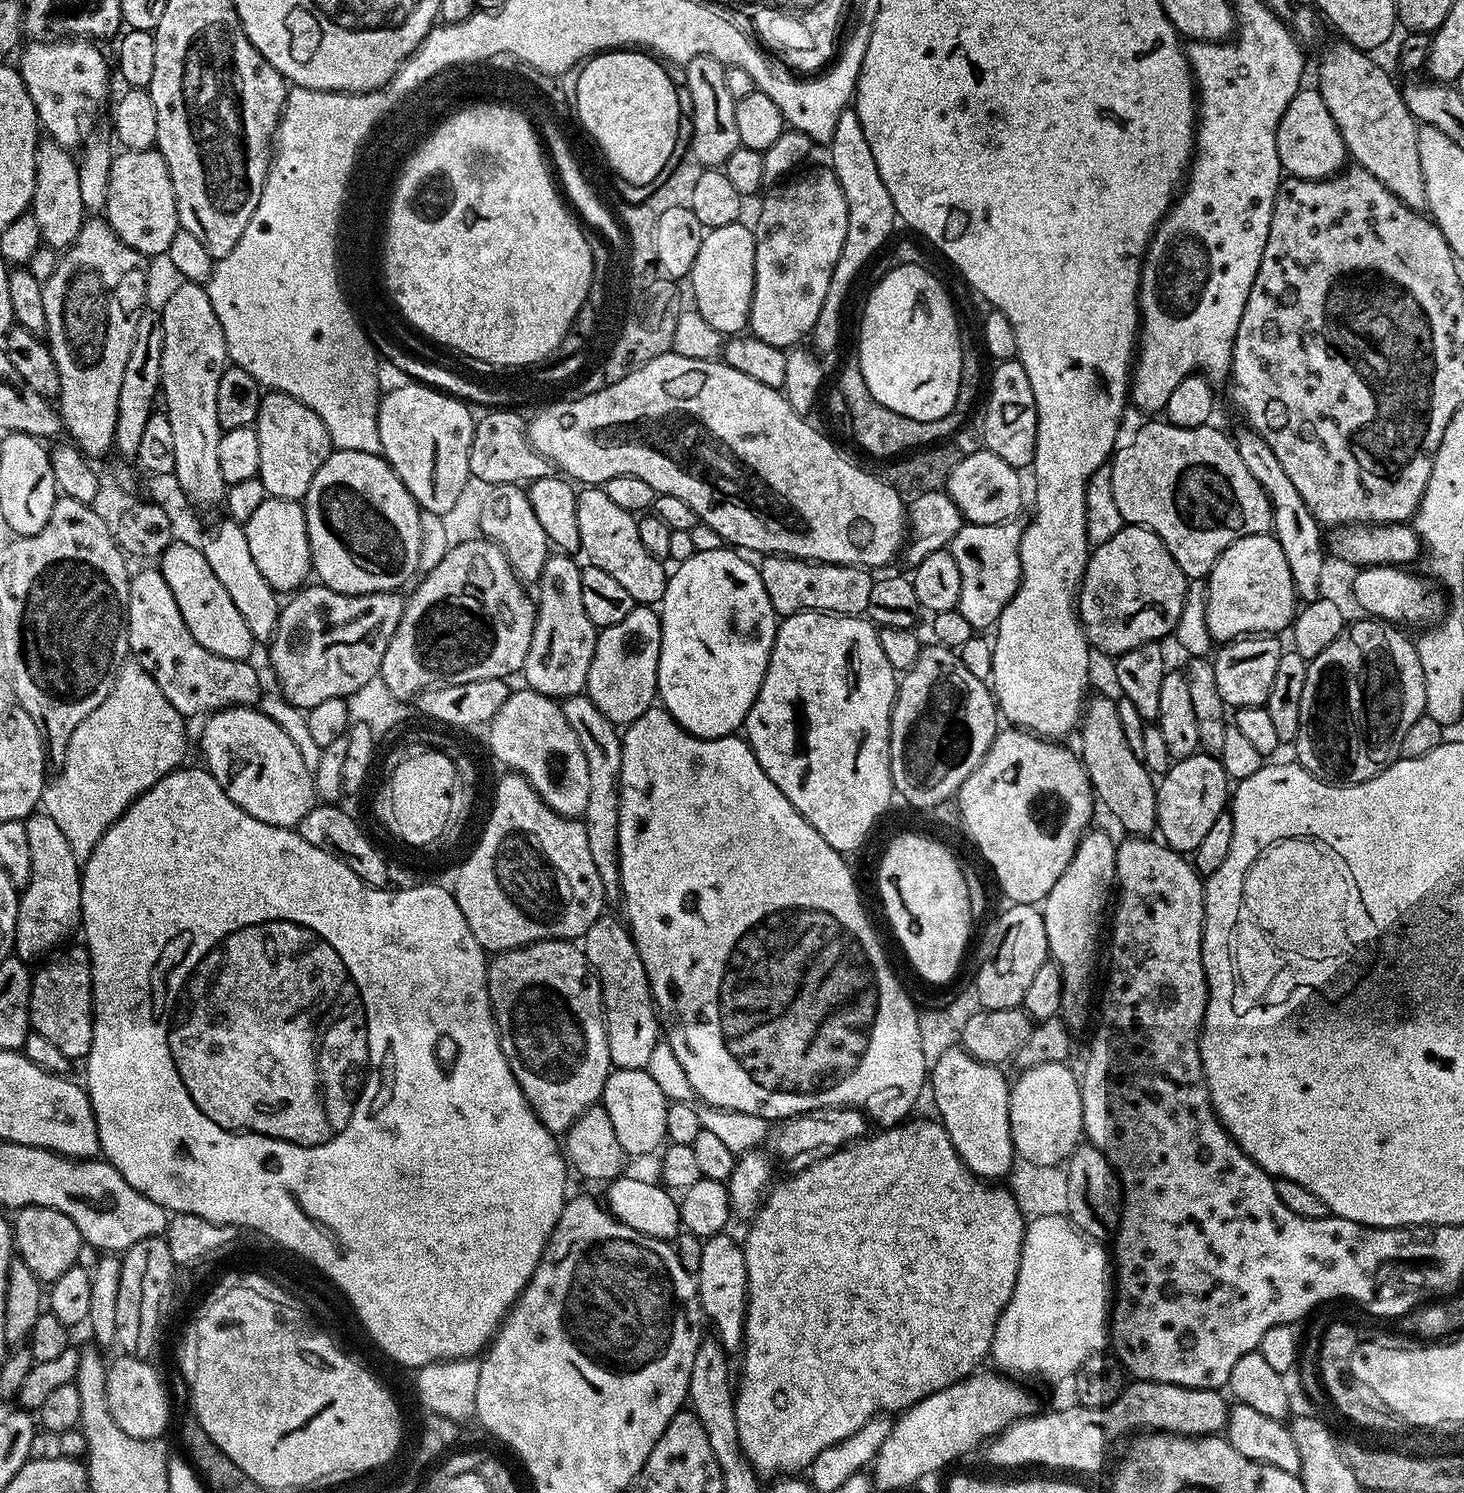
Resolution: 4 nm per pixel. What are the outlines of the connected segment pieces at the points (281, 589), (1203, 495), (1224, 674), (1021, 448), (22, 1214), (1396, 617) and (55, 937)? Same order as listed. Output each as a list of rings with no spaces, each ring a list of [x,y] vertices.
[[[269,496],[262,506],[258,506],[258,510],[254,510],[254,515],[244,525],[244,533],[246,542],[250,542],[254,563],[258,570],[262,570],[262,578],[266,578],[277,593],[295,593],[309,579],[312,551],[308,545],[308,527],[301,501]]]
[[[1160,418],[1153,420],[1156,420],[1153,424],[1142,425],[1137,430],[1136,437],[1125,448],[1123,446],[1117,447],[1111,457],[1110,467],[1112,469],[1112,485],[1114,486],[1114,502],[1118,502],[1118,514],[1122,514],[1125,524],[1143,524],[1154,534],[1158,534],[1158,538],[1162,538],[1166,550],[1170,550],[1174,562],[1178,562],[1178,566],[1184,571],[1185,576],[1204,578],[1212,571],[1214,562],[1224,553],[1226,546],[1238,542],[1238,538],[1259,536],[1272,528],[1272,504],[1258,482],[1258,478],[1254,478],[1254,474],[1250,474],[1250,470],[1246,470],[1246,462],[1242,462],[1242,458],[1236,449],[1235,439],[1231,435],[1227,436],[1226,433],[1212,428],[1211,423],[1203,424],[1197,428],[1179,428]]]
[[[1272,634],[1241,636],[1238,640],[1221,643],[1215,649],[1212,660],[1214,679],[1218,681],[1218,694],[1222,694],[1229,709],[1235,710],[1246,706],[1262,708],[1267,705],[1270,689],[1274,687],[1278,662],[1286,651],[1285,645],[1280,645],[1276,640],[1279,639]]]
[[[1019,359],[1001,360],[992,372],[992,385],[987,385],[988,405],[984,408],[984,444],[989,452],[998,454],[1002,462],[1010,462],[1018,470],[1032,463],[1038,438],[1038,410],[1034,402],[1034,390],[1030,390],[1030,378]]]
[[[26,1206],[15,1209],[10,1223],[15,1255],[26,1262],[30,1270],[34,1270],[41,1282],[62,1278],[66,1270],[77,1267],[79,1260],[76,1259],[80,1256],[80,1248],[82,1249],[80,1231],[78,1226],[74,1226],[74,1222],[70,1222],[70,1218],[66,1218],[66,1214],[50,1206]]]
[[[1381,564],[1379,568],[1361,568],[1355,574],[1357,576],[1352,580],[1352,596],[1356,599],[1357,606],[1364,611],[1361,613],[1367,614],[1369,617],[1397,626],[1405,626],[1404,624],[1432,626],[1443,617],[1446,611],[1446,596],[1441,585],[1431,579],[1428,581],[1423,580],[1420,576],[1415,576],[1407,567]]]
[[[35,812],[24,824],[26,838],[29,839],[31,876],[19,895],[13,953],[24,963],[32,964],[41,961],[42,955],[59,949],[66,942],[64,940],[81,925],[82,868],[62,830],[55,825],[54,818],[43,812]]]

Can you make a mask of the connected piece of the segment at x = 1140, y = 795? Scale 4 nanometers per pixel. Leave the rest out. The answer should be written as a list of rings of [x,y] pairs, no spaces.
[[[1094,696],[1087,701],[1078,725],[1078,755],[1092,783],[1095,799],[1104,803],[1105,810],[1125,828],[1125,833],[1151,837],[1157,831],[1154,777],[1140,759],[1137,749],[1126,742],[1122,718],[1118,718],[1116,709],[1117,701],[1108,696]]]

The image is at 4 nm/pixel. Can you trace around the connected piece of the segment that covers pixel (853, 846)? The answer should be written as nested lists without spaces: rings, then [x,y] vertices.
[[[799,612],[793,616],[783,617],[776,625],[776,637],[772,653],[768,659],[768,669],[762,678],[762,686],[754,698],[754,706],[750,706],[748,717],[744,720],[743,731],[746,739],[752,746],[752,752],[758,758],[762,770],[786,794],[786,798],[826,838],[826,842],[836,852],[849,854],[856,852],[864,844],[864,839],[872,832],[872,827],[880,820],[880,815],[888,808],[892,796],[894,800],[894,789],[892,786],[892,775],[890,774],[890,718],[892,717],[892,707],[896,701],[896,686],[898,683],[897,669],[886,662],[886,654],[889,649],[880,641],[881,633],[877,625],[864,616],[838,616],[830,612]]]

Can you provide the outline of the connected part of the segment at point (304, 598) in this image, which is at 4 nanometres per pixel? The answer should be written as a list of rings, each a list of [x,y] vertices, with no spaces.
[[[319,582],[301,587],[289,600],[292,601],[280,609],[276,632],[266,651],[272,663],[272,672],[276,675],[275,687],[281,696],[301,710],[319,706],[330,698],[352,696],[370,678],[378,675],[386,646],[390,646],[390,638],[394,638],[394,630],[398,630],[406,603],[405,597],[400,597],[396,592],[367,592],[361,596],[351,596],[330,590]]]

